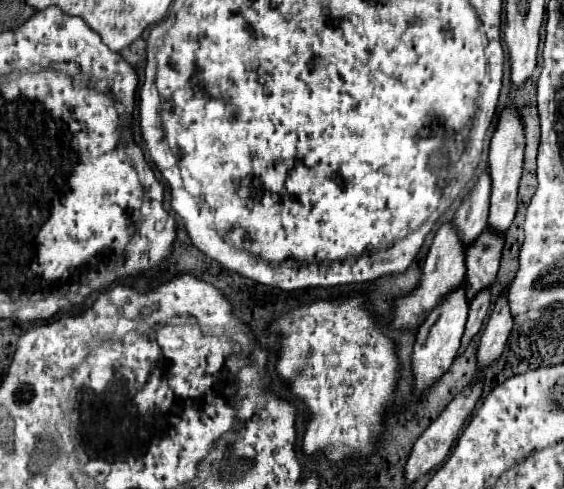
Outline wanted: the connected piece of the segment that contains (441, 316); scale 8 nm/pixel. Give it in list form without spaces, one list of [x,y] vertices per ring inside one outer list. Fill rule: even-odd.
[[[462,284],[454,292],[448,292],[446,296],[442,296],[442,302],[438,302],[438,306],[434,310],[430,310],[430,314],[422,322],[422,326],[416,334],[414,356],[412,356],[412,368],[414,368],[414,378],[416,378],[414,388],[418,392],[424,392],[444,372],[450,370],[454,358],[458,356],[458,348],[462,342],[462,332],[464,332],[464,326],[468,320],[468,312],[470,312],[470,302],[466,296],[466,286]]]

